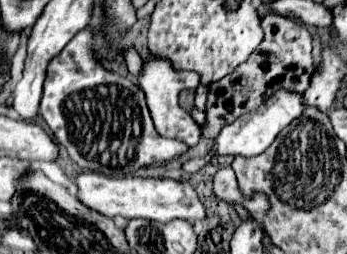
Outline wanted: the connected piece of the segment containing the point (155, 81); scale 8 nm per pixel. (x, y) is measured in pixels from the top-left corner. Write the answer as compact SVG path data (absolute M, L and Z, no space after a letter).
M150 53L144 61L142 61L142 71L138 77L138 85L142 87L142 91L146 93L146 101L148 101L148 109L152 113L154 125L158 129L158 133L162 133L162 137L168 139L178 139L182 143L186 143L188 147L194 147L200 141L200 125L194 123L194 119L180 109L178 105L178 93L186 87L198 87L200 85L200 75L196 71L178 71L172 67L170 59L160 57Z

